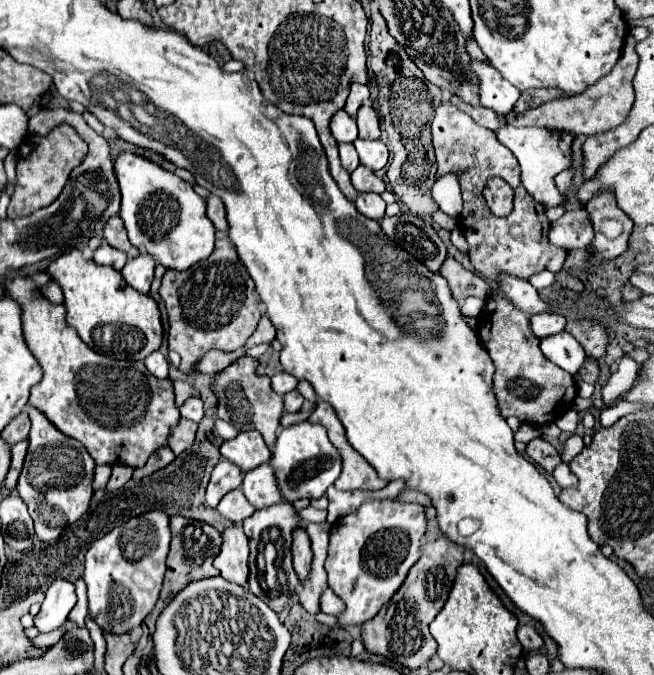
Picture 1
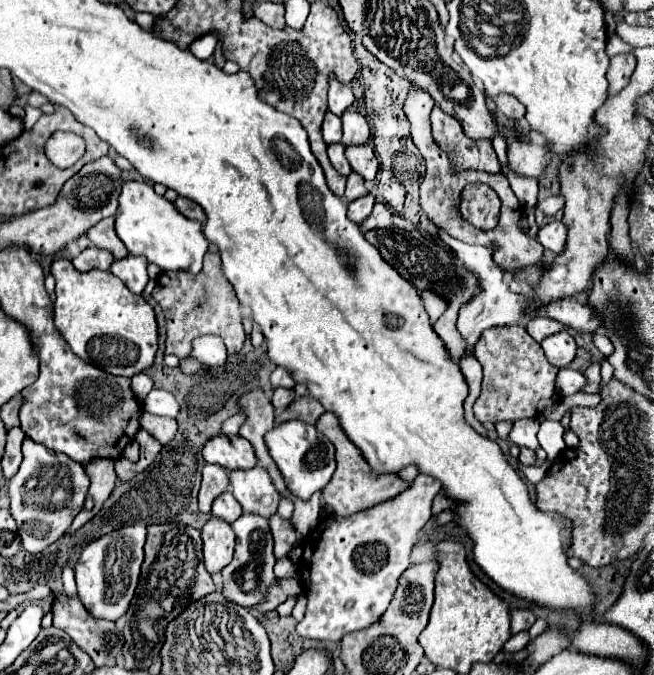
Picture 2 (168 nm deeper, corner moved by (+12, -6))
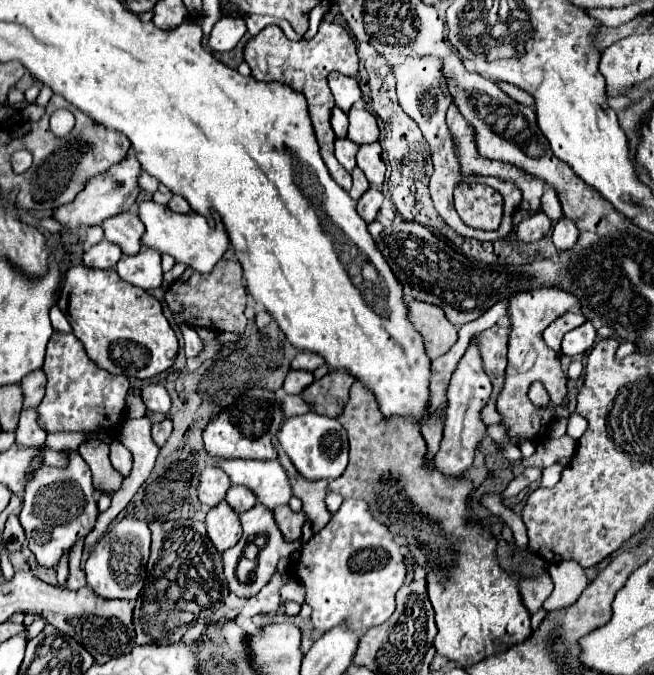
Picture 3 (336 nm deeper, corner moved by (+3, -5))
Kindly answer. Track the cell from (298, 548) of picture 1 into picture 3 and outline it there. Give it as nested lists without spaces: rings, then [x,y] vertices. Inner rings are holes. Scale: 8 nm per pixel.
[[[283,504],[283,506],[277,506],[273,510],[273,516],[275,516],[275,522],[277,522],[279,530],[283,532],[283,536],[287,540],[297,540],[301,536],[301,528],[303,528],[303,524],[307,520],[303,510],[301,512],[293,512],[289,508],[289,504]]]

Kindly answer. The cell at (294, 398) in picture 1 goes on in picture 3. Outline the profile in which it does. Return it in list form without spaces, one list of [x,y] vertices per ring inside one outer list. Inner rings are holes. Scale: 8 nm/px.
[[[291,370],[285,378],[285,392],[287,394],[301,394],[313,382],[313,372],[307,370]]]

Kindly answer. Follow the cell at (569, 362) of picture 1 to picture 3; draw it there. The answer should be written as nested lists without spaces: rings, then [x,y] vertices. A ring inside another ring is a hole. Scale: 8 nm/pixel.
[[[585,322],[583,326],[571,330],[569,334],[565,334],[563,338],[563,344],[561,344],[561,350],[563,354],[567,356],[577,356],[577,354],[585,354],[593,342],[595,342],[595,328],[591,322]]]

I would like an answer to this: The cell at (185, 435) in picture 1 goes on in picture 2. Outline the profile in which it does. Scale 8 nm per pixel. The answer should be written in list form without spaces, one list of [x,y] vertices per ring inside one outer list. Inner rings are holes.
[[[144,413],[142,415],[142,427],[148,429],[148,433],[154,435],[156,441],[160,441],[162,445],[170,443],[172,437],[178,431],[178,423],[172,417],[160,417],[160,415],[152,415],[152,413]]]

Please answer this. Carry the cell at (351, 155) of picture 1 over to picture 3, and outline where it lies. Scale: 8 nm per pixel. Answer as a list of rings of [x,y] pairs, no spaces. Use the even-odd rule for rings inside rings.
[[[349,138],[335,140],[335,156],[337,156],[337,160],[345,166],[345,170],[349,170],[349,172],[357,166],[357,164],[355,164],[357,150],[359,150],[359,146],[357,146],[355,142],[351,142]]]

